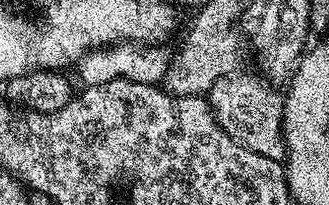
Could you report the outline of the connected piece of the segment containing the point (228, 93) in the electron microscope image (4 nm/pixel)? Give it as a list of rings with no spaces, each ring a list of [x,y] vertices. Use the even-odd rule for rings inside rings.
[[[233,74],[218,78],[206,94],[208,105],[212,107],[218,126],[234,142],[246,146],[271,160],[284,159],[284,98],[279,87],[269,86],[263,79],[254,76]],[[272,87],[272,88],[267,88]]]

